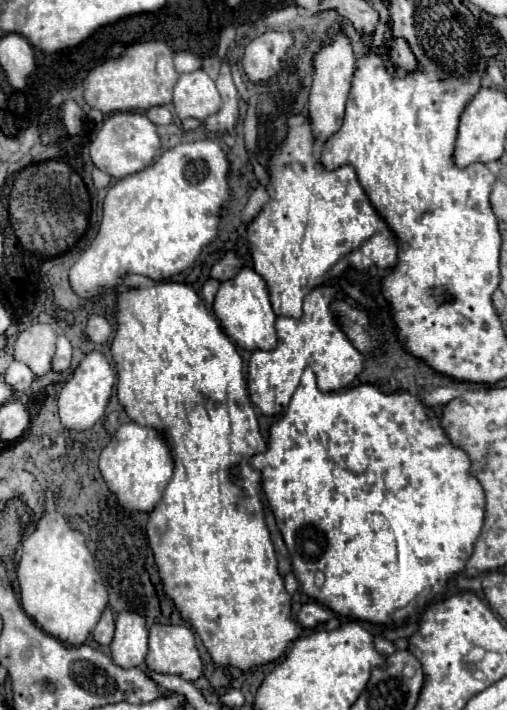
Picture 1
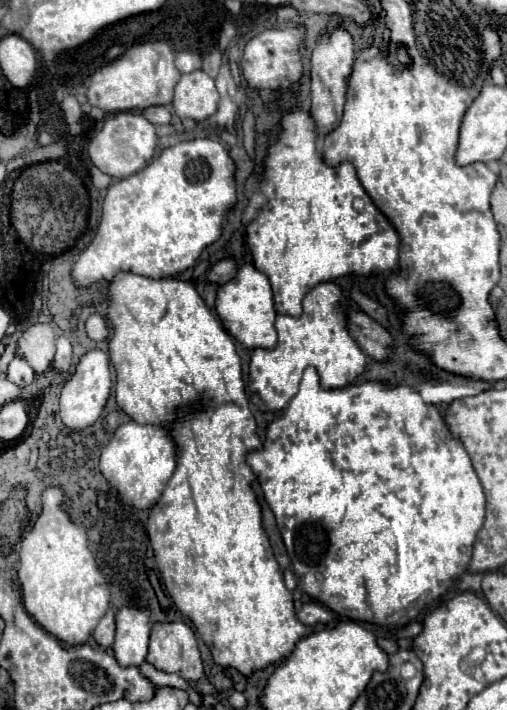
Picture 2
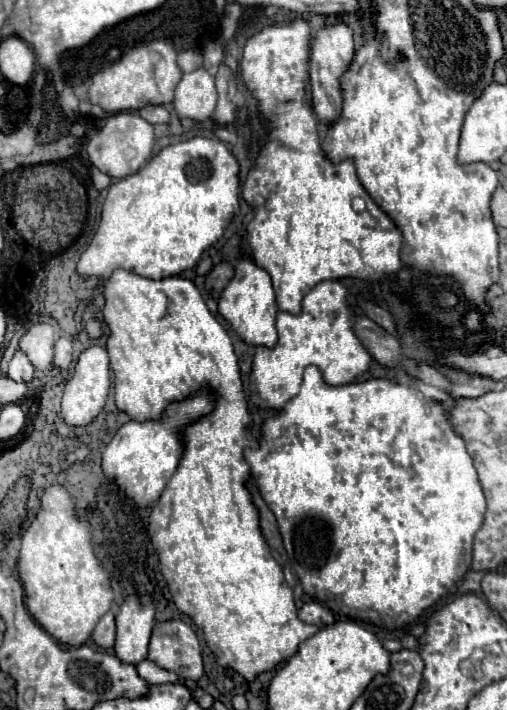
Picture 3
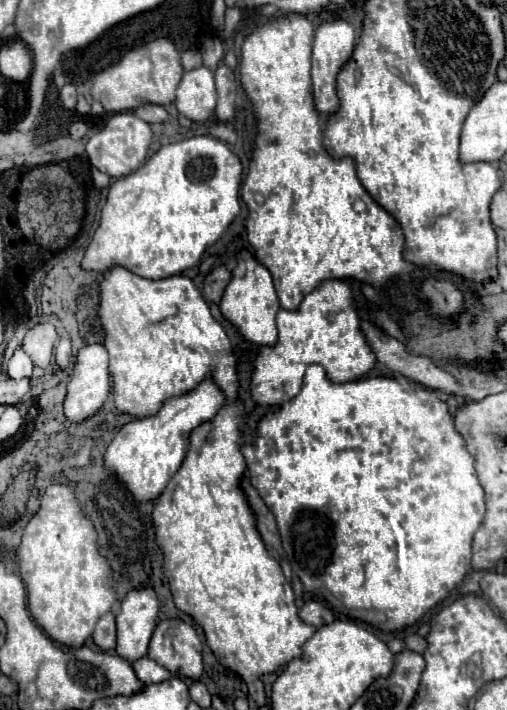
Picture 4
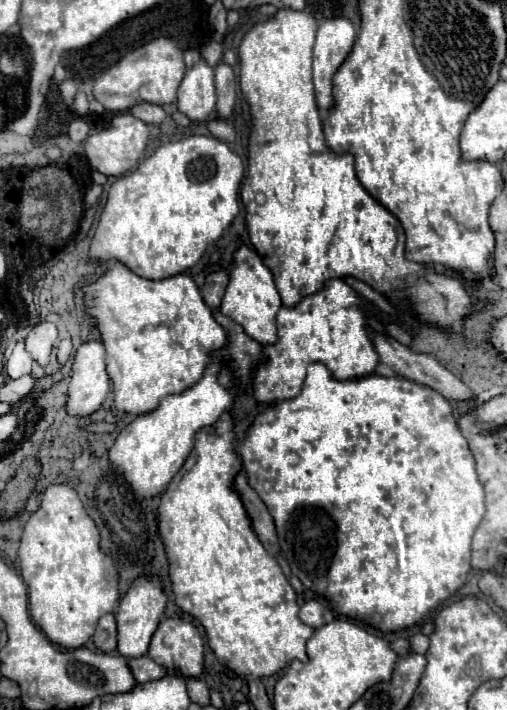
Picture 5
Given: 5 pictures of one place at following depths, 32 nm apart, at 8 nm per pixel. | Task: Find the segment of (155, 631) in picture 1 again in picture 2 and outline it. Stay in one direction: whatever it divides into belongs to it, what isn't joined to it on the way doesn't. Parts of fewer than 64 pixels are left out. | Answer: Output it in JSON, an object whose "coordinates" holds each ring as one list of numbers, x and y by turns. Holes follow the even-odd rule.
{"coordinates":[[184,622,154,624,146,662,162,672,176,672,188,682,202,676,202,658,196,636]]}

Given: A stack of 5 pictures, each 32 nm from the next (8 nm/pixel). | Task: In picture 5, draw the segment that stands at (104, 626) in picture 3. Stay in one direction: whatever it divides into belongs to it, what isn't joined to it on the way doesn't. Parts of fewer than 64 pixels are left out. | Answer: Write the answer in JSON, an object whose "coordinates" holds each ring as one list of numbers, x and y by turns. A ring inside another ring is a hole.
{"coordinates":[[104,614,96,626,96,632,92,636,96,648,102,652,114,652,116,650,116,620,114,614]]}

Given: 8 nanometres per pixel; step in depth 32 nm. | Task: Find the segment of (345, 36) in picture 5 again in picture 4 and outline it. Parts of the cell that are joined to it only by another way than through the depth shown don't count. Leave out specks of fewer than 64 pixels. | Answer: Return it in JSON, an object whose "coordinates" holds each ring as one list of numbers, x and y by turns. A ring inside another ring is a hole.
{"coordinates":[[346,20,320,24,314,36,314,46,312,46,312,96,314,96,314,106,318,114,332,116,338,112,340,98,336,94,336,76,340,74,344,64,350,60,352,50,354,50,354,30]]}

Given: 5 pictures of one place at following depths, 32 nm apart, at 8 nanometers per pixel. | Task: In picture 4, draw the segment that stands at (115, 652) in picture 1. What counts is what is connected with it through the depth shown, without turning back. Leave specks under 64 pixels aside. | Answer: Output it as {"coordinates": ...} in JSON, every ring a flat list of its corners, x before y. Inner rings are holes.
{"coordinates":[[152,588,140,592,130,592,116,614,118,640,116,654,128,662,140,660,148,652,148,642,152,638,160,600]]}

